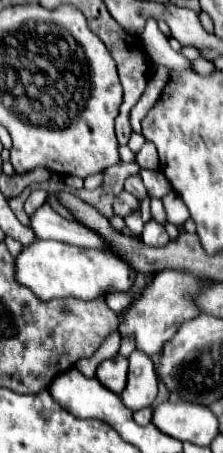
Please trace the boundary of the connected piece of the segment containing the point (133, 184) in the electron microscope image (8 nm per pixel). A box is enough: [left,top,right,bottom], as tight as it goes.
[125,176,147,202]

